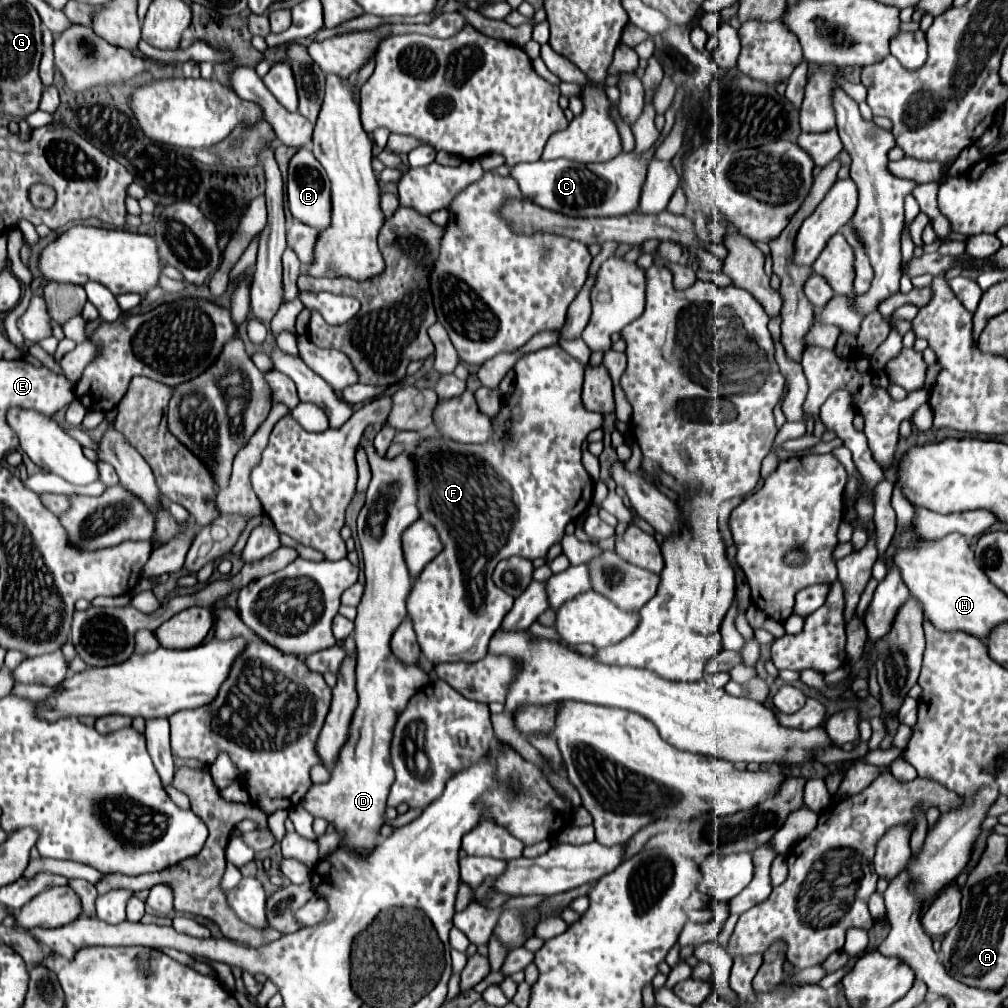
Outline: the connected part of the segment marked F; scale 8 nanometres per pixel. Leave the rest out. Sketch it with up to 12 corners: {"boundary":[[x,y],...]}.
{"boundary":[[558,344],[522,356],[492,442],[414,448],[444,550],[416,576],[422,654],[476,662],[592,504],[602,414]]}

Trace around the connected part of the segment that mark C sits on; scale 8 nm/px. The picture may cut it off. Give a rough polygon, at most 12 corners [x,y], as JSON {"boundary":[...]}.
{"boundary":[[654,146],[602,164],[514,166],[522,194],[566,216],[638,208]]}

